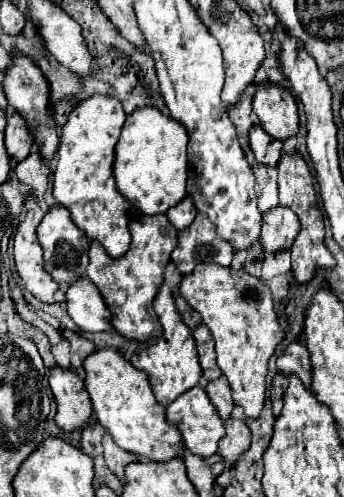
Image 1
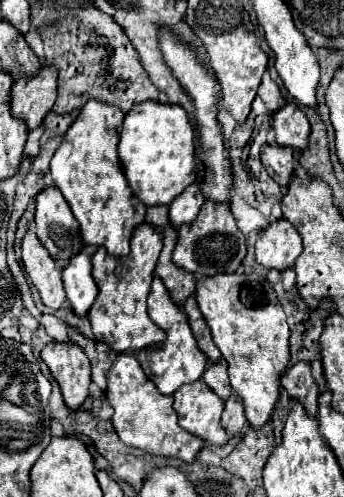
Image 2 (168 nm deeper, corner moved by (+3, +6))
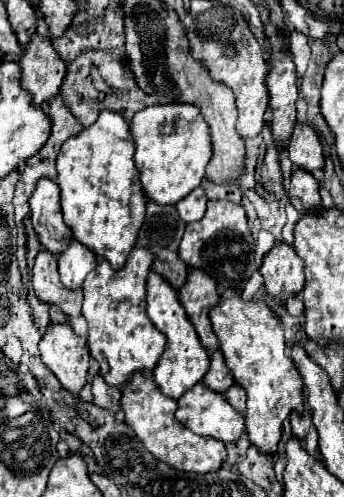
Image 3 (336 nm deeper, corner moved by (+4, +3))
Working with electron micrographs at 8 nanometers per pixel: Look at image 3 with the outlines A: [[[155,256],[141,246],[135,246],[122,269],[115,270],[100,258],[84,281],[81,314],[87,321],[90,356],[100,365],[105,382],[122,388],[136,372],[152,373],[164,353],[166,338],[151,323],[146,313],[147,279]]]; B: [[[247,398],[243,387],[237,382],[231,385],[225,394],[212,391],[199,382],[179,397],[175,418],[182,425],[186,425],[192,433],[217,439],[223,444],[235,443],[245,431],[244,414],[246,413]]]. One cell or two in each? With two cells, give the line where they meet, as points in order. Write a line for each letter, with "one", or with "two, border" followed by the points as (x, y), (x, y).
A: one
B: two, border (224, 394), (226, 401), (236, 411), (243, 414)

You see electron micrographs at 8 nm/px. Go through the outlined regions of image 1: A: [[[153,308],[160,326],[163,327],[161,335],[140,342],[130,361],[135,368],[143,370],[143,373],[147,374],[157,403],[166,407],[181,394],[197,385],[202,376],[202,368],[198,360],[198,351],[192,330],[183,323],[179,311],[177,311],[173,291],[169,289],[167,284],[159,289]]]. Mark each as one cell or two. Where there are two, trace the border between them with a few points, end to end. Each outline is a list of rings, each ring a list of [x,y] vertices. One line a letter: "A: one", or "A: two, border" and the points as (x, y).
A: one

